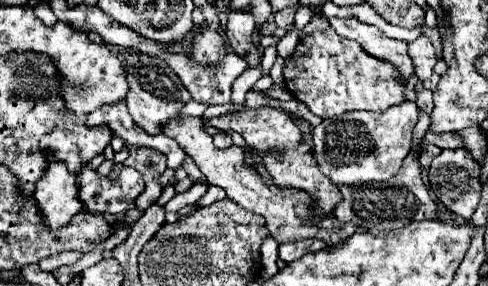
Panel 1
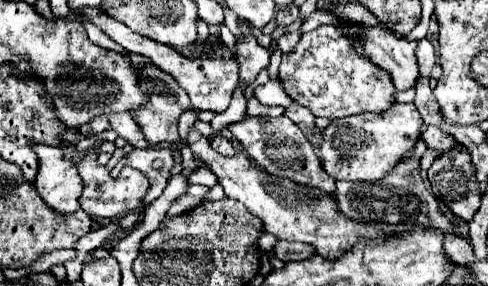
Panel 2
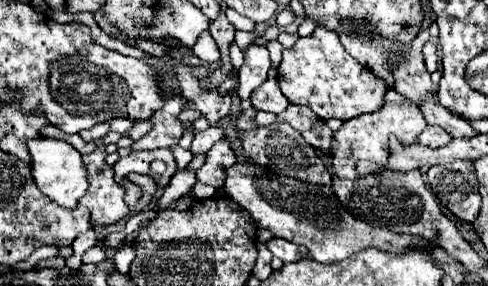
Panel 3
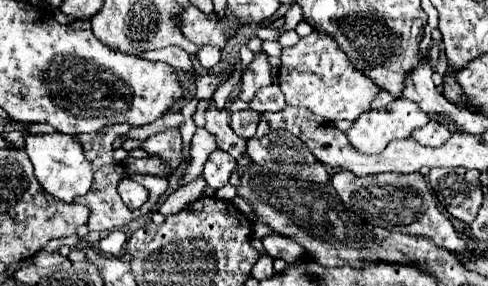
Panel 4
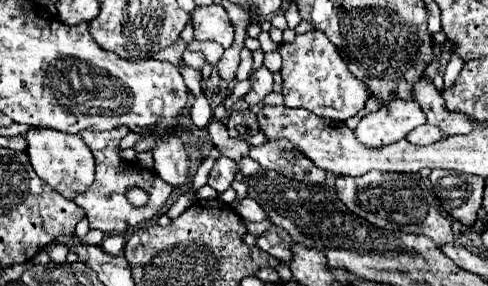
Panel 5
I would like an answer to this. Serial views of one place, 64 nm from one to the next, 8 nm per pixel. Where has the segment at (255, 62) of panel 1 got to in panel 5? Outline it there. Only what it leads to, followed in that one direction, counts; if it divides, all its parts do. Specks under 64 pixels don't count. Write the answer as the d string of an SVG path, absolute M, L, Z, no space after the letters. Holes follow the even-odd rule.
M262 66L260 70L252 72L252 90L244 96L244 100L248 102L248 106L262 104L264 96L270 92L272 92L272 72Z

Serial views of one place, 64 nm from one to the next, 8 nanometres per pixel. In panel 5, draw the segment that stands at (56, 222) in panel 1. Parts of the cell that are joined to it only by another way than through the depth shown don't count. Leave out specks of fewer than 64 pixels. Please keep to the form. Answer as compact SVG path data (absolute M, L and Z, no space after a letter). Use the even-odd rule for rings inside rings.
M30 128L24 138L28 140L26 154L30 156L30 162L36 170L36 174L48 182L54 190L58 190L64 198L74 200L80 192L88 190L94 180L94 156L90 148L84 144L80 134L66 134L58 130L46 130L46 128Z

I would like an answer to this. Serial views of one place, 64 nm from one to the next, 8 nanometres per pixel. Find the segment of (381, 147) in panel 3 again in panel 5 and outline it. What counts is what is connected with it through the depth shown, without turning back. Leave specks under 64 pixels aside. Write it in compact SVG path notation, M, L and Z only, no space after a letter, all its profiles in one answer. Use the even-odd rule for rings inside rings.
M390 100L380 110L360 120L354 134L356 138L372 148L380 148L402 140L410 130L424 124L426 116L414 100Z

